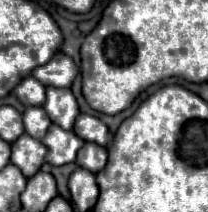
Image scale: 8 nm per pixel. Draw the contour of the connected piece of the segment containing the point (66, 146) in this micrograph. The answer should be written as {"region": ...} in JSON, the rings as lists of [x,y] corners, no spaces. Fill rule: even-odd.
{"region":[[[51,124],[51,130],[47,130],[47,134],[41,142],[47,148],[45,160],[53,166],[63,166],[63,164],[73,162],[77,150],[83,146],[83,140],[75,132],[63,130],[55,124]]]}

